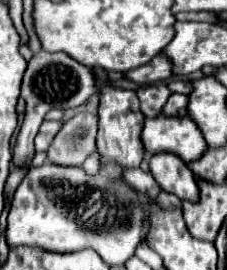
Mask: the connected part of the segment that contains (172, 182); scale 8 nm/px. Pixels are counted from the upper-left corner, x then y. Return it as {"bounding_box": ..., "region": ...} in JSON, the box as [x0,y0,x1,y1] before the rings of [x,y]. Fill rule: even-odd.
{"bounding_box":[149,152,199,202],"region":[[[159,152],[149,158],[151,174],[165,192],[177,194],[181,200],[195,202],[199,198],[199,188],[189,166],[177,158],[177,154]]]}

